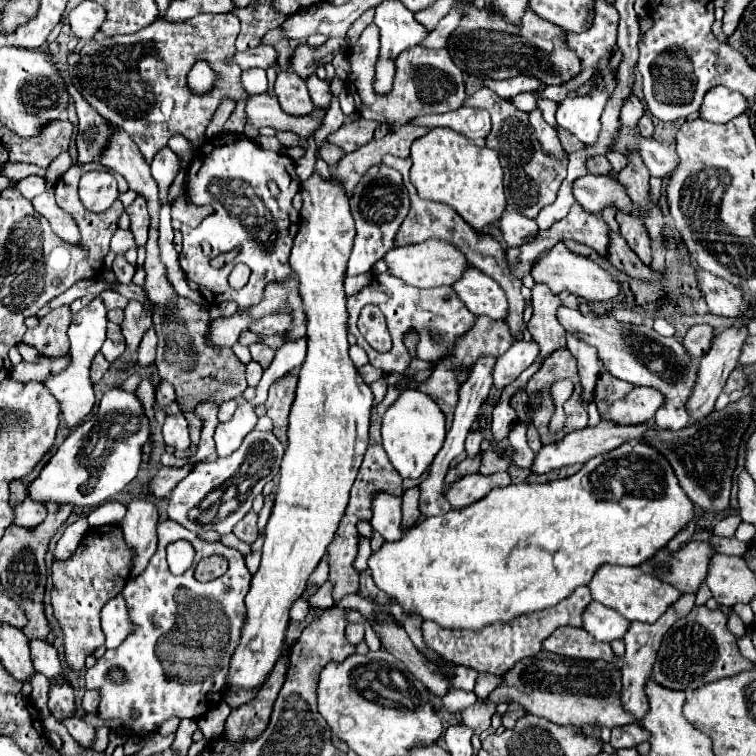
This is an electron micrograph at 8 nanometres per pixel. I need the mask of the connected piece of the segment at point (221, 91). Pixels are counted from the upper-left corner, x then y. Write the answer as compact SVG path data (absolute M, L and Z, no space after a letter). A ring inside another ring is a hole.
M198 14L186 22L156 20L136 34L124 34L124 36L98 40L98 50L84 46L82 50L72 52L68 56L68 74L72 78L72 84L90 102L90 106L94 106L94 110L98 110L98 114L102 114L112 124L122 126L132 136L132 140L140 148L144 160L150 164L154 154L168 144L168 138L172 134L184 134L190 142L202 140L206 126L212 122L212 118L224 98L232 98L236 102L248 98L248 94L242 88L238 88L238 76L242 70L232 60L234 52L236 52L234 40L236 40L238 32L240 32L240 20L234 14ZM80 60L84 60L82 62L86 66L84 70L78 68ZM198 60L210 62L214 66L214 70L218 70L218 76L220 76L218 86L204 96L192 94L186 86L186 74ZM166 96L174 98L174 108L170 114L164 114L160 108L160 104Z

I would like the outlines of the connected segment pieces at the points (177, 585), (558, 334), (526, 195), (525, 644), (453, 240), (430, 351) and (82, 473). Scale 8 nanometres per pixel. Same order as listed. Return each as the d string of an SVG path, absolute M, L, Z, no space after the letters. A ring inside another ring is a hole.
M170 520L158 524L158 552L150 558L148 570L138 578L128 580L122 596L128 602L130 618L136 630L116 650L106 650L102 658L86 672L86 690L98 690L100 706L98 718L122 720L122 728L134 736L154 734L168 718L200 718L220 702L222 688L228 672L228 658L240 638L240 626L244 620L244 596L250 588L252 574L244 564L244 556L224 546L222 542L204 542L198 534L178 526ZM174 540L188 540L194 550L194 564L182 576L174 576L166 564L166 546ZM220 554L228 560L230 568L224 576L212 582L198 582L194 578L196 564L202 558ZM118 666L126 672L124 684L112 684L106 680L106 672ZM130 710L140 710L140 718L134 720Z
M536 284L532 288L534 314L528 322L528 332L532 340L538 344L538 360L546 360L554 350L566 348L566 332L562 324L556 320L556 304L552 300L560 300L558 296L550 294L544 284Z
M480 88L476 94L468 96L464 106L488 110L492 116L492 132L486 138L486 146L496 150L500 164L504 168L504 190L508 204L528 218L536 218L538 212L556 200L556 192L566 178L566 160L552 160L544 154L538 140L534 138L534 128L530 126L528 112L518 110L508 100L494 94L490 88Z
M578 586L570 598L558 602L556 606L550 606L540 612L532 614L520 614L512 622L496 622L492 626L486 626L480 632L470 632L470 630L446 630L434 622L422 622L422 632L424 632L424 642L428 648L444 656L446 660L454 664L462 664L468 668L474 668L478 672L490 672L490 674L504 674L510 670L518 660L526 656L534 656L542 650L542 638L550 636L558 626L582 626L582 610L588 606L592 600L590 590L586 586Z
M386 154L384 156L384 164L398 170L404 178L404 186L410 194L410 212L406 216L406 220L402 222L398 234L396 234L396 244L398 246L404 246L404 244L416 244L416 242L424 242L424 240L430 240L430 238L438 238L438 240L444 240L444 242L450 242L452 246L456 246L458 250L462 250L462 254L466 254L466 260L472 264L472 266L478 266L484 274L488 274L490 278L494 278L500 288L506 292L506 298L508 298L508 304L510 304L510 312L506 316L506 322L510 326L510 332L512 332L512 338L520 332L526 330L526 324L524 324L524 318L522 318L522 312L524 312L524 298L520 294L520 288L522 288L522 280L514 278L508 270L508 264L504 260L504 248L500 246L500 242L496 238L492 238L490 234L474 234L474 228L472 226L466 226L466 222L462 222L462 216L460 214L454 214L454 210L442 202L430 202L430 200L422 200L418 198L414 186L410 184L410 178L408 178L408 170L412 166L412 160L410 158L396 158L396 156L390 156Z
M384 272L380 276L374 276L372 282L358 294L349 296L347 298L347 312L348 312L348 330L356 336L358 340L358 346L366 350L368 358L370 358L370 364L374 368L380 368L382 372L404 372L410 362L412 362L412 356L408 354L404 342L402 342L402 336L408 328L416 328L418 334L420 334L420 342L418 342L418 350L416 350L416 358L420 360L432 360L432 362L438 362L440 358L444 358L454 340L458 336L462 336L472 324L474 324L474 314L460 302L460 298L456 296L456 292L450 288L450 286L440 286L440 288L414 288L414 286L408 286L404 284L400 278L394 278L392 274ZM366 304L374 304L382 310L382 314L386 316L386 322L388 322L388 330L392 334L392 350L390 352L376 352L372 350L370 344L364 344L364 338L360 336L358 328L356 328L356 320L358 320L358 314L360 310L366 306Z
M112 388L102 396L98 412L64 438L36 480L28 484L28 498L36 502L100 506L134 480L142 462L142 448L148 440L150 424L138 398L120 388Z

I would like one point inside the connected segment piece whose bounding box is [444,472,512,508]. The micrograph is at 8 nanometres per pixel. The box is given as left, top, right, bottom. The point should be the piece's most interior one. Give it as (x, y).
(472, 487)

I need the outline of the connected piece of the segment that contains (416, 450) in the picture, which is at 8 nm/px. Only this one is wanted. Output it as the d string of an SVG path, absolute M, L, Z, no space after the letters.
M404 390L400 398L384 414L382 446L392 466L400 472L402 478L420 478L422 472L432 464L438 450L442 448L444 438L444 412L428 394L422 394L418 390Z

